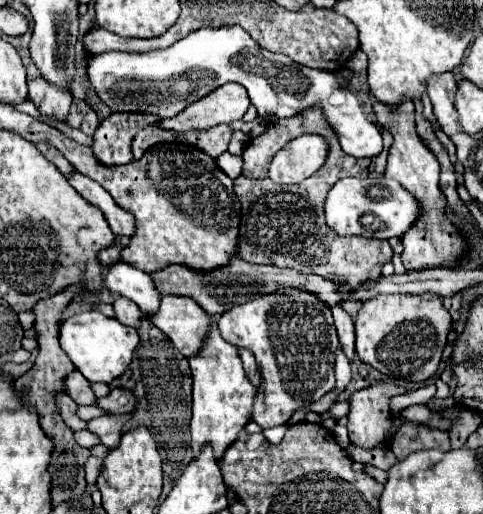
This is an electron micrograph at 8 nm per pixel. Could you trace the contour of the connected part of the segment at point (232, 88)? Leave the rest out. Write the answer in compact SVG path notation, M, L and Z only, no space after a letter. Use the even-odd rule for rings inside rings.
M228 83L206 95L206 99L192 103L176 119L162 119L158 127L172 129L178 133L206 131L222 123L240 121L248 111L248 107L250 107L250 99L246 89L236 83Z

